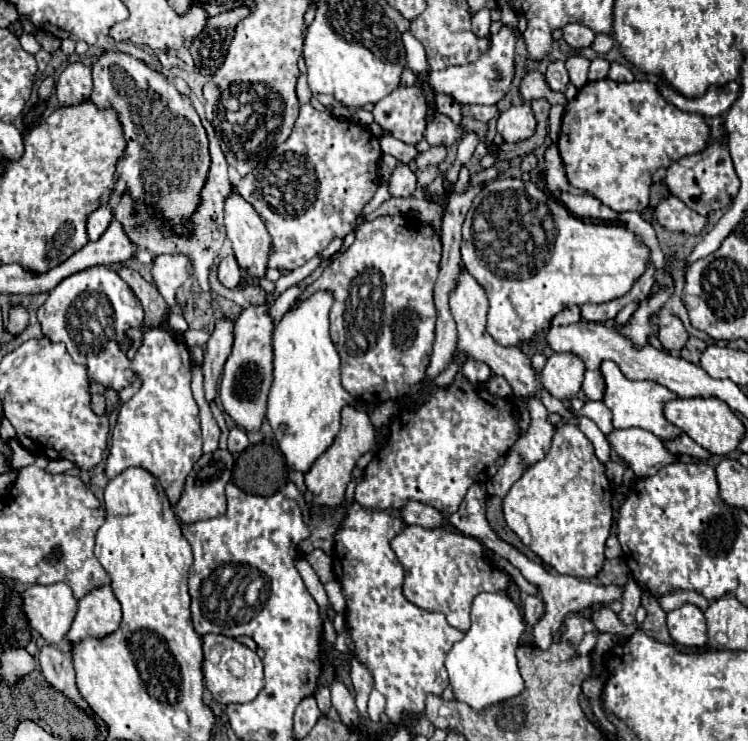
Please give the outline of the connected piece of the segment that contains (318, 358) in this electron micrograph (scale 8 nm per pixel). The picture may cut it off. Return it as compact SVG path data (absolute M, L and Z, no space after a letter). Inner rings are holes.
M316 292L284 314L274 328L274 382L266 418L292 470L308 472L312 462L330 448L340 430L340 412L352 396L340 384L340 356L328 334L332 294Z

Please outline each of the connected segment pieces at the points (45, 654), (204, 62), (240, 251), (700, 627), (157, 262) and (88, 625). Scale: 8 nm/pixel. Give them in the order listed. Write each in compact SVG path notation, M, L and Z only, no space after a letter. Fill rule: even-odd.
M46 644L44 648L40 648L40 670L44 674L44 678L58 688L62 694L66 694L78 708L82 708L84 712L92 714L88 702L82 698L82 694L78 692L76 686L76 672L72 666L72 656L60 652L58 648Z
M240 6L228 12L222 12L214 18L208 18L204 30L194 38L192 42L192 56L196 62L196 68L204 76L212 76L222 66L228 46L234 38L234 28L240 20L244 20L250 14L250 6Z
M232 188L230 196L224 200L224 226L226 226L226 234L228 234L228 240L232 242L232 248L234 248L234 254L236 254L240 268L246 268L254 278L264 278L272 238L270 238L262 218L256 214L254 206L250 202L246 202L236 192L236 188Z
M684 604L666 614L666 624L672 640L680 646L704 646L706 644L706 618L694 604Z
M162 254L154 258L154 266L152 266L152 276L156 282L158 292L164 296L164 300L168 302L168 306L174 306L174 296L176 290L188 280L188 266L190 266L190 258L184 254Z
M102 586L100 590L92 590L92 594L86 594L78 602L78 612L68 632L68 640L72 644L78 644L86 636L104 638L118 630L120 620L120 602L116 602L110 586Z

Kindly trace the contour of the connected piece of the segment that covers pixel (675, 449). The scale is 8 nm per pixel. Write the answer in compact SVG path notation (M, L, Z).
M686 433L680 437L668 440L668 450L672 454L688 454L701 459L709 459L711 453L694 442Z

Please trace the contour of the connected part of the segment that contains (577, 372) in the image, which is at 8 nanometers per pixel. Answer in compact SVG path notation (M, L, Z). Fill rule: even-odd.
M552 354L540 372L540 384L558 400L576 398L584 380L584 364L574 354Z

